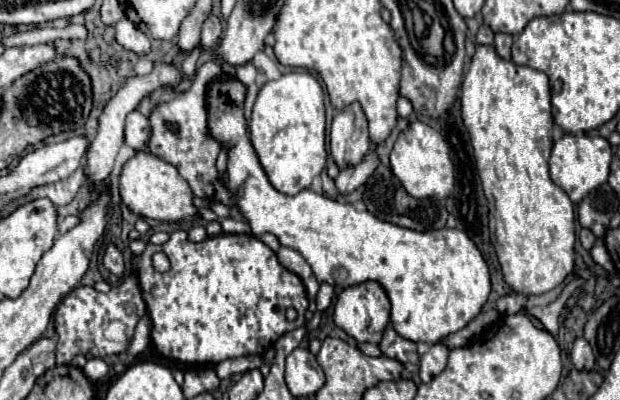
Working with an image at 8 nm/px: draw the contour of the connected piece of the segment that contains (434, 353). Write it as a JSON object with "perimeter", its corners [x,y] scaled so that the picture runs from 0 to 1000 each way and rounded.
{"perimeter":[[[705,855],[692,870],[692,880],[685,880],[679,890],[679,915],[676,915],[676,945],[682,955],[695,955],[695,945],[702,945],[705,935],[711,935],[721,915],[721,890],[724,890],[724,870],[715,855]]]}

